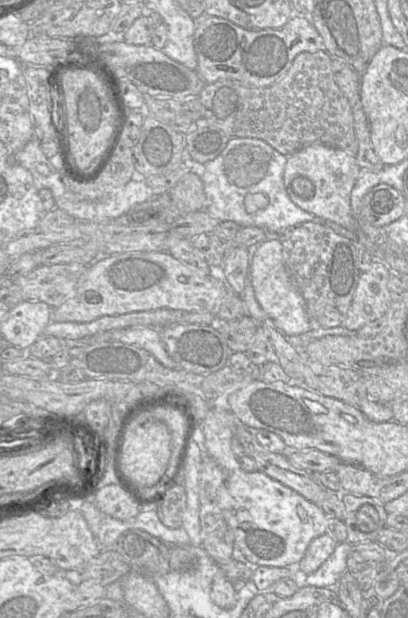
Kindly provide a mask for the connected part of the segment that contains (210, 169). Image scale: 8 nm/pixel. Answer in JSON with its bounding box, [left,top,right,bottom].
[201,138,329,236]

